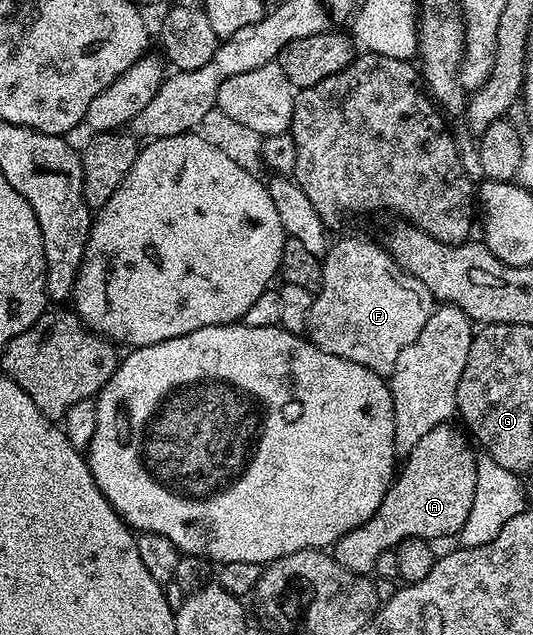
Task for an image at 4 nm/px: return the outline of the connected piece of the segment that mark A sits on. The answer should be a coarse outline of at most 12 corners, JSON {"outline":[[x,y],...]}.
{"outline":[[440,424],[405,457],[379,509],[332,545],[352,573],[405,540],[460,533],[477,456]]}

